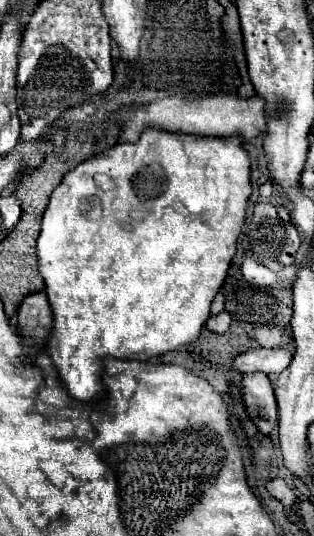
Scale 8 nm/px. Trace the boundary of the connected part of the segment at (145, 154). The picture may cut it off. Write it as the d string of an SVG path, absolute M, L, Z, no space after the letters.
M147 128L139 142L135 144L117 144L111 150L93 156L85 160L83 164L75 166L61 184L53 190L51 202L43 216L41 234L37 238L37 272L41 274L45 282L45 294L53 312L53 332L47 342L47 352L53 360L53 366L57 368L59 382L65 386L69 398L85 404L97 404L103 394L103 360L110 356L120 360L141 360L156 358L177 350L185 344L191 344L199 338L201 328L205 326L209 318L209 306L219 292L231 258L235 254L237 236L241 234L241 226L245 222L245 206L251 196L251 180L249 180L249 156L241 148L241 142L237 138L227 140L211 140L211 138L197 138L197 136L179 136L169 132L159 132L153 128Z

